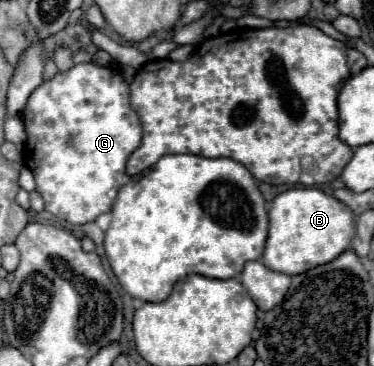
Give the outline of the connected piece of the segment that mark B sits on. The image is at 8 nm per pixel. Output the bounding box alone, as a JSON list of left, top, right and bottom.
[261,187,355,275]

